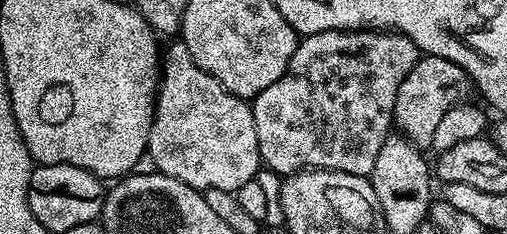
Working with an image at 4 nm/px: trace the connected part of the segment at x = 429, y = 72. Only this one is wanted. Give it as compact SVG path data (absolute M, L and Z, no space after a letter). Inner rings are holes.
M427 54L421 55L416 65L402 78L402 86L398 86L398 94L394 98L394 128L405 140L421 150L432 148L434 130L442 114L454 104L461 103L466 85L463 70L446 58L438 58Z

